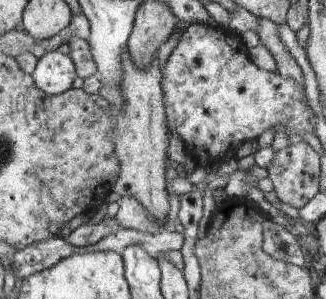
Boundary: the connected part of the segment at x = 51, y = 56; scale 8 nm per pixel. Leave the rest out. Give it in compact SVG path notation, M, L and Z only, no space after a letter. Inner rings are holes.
M52 51L38 59L32 76L38 89L49 95L60 95L72 88L77 69L71 56Z

